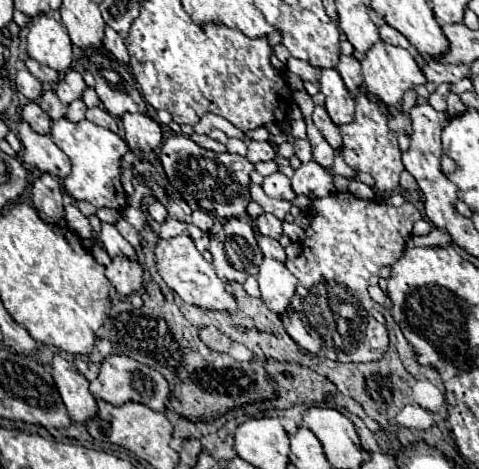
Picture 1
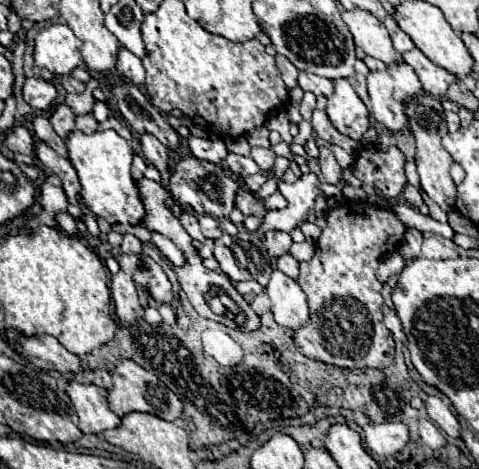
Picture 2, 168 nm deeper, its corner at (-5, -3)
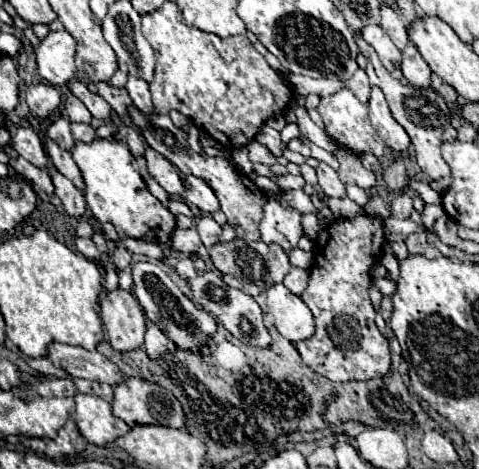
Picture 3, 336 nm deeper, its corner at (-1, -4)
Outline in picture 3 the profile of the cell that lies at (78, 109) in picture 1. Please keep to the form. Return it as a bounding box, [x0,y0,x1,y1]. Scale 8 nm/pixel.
[71,124,97,142]

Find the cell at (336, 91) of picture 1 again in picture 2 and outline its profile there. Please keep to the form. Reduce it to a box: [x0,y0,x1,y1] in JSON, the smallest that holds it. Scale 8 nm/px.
[325,79,369,141]

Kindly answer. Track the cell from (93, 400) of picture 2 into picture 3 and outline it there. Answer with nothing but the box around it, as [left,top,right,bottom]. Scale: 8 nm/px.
[75,394,129,446]

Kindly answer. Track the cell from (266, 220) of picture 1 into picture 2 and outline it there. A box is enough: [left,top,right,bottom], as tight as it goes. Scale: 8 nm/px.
[265,231,291,259]

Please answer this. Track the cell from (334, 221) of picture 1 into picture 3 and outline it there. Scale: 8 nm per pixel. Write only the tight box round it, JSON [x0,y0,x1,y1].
[297,214,391,382]

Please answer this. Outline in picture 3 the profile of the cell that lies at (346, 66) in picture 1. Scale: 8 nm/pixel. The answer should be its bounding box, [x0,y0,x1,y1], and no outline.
[345,68,371,104]

